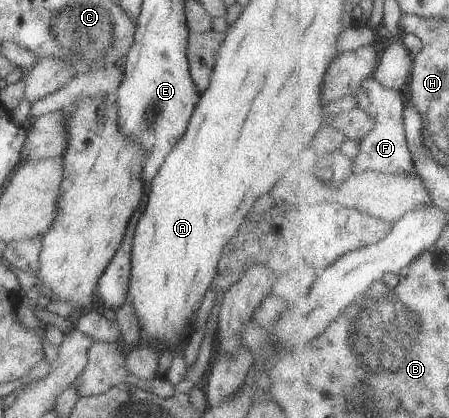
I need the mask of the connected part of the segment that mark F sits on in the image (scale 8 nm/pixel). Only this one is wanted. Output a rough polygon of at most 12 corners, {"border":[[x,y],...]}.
{"border":[[366,78],[355,97],[374,118],[352,170],[416,173],[402,89]]}

